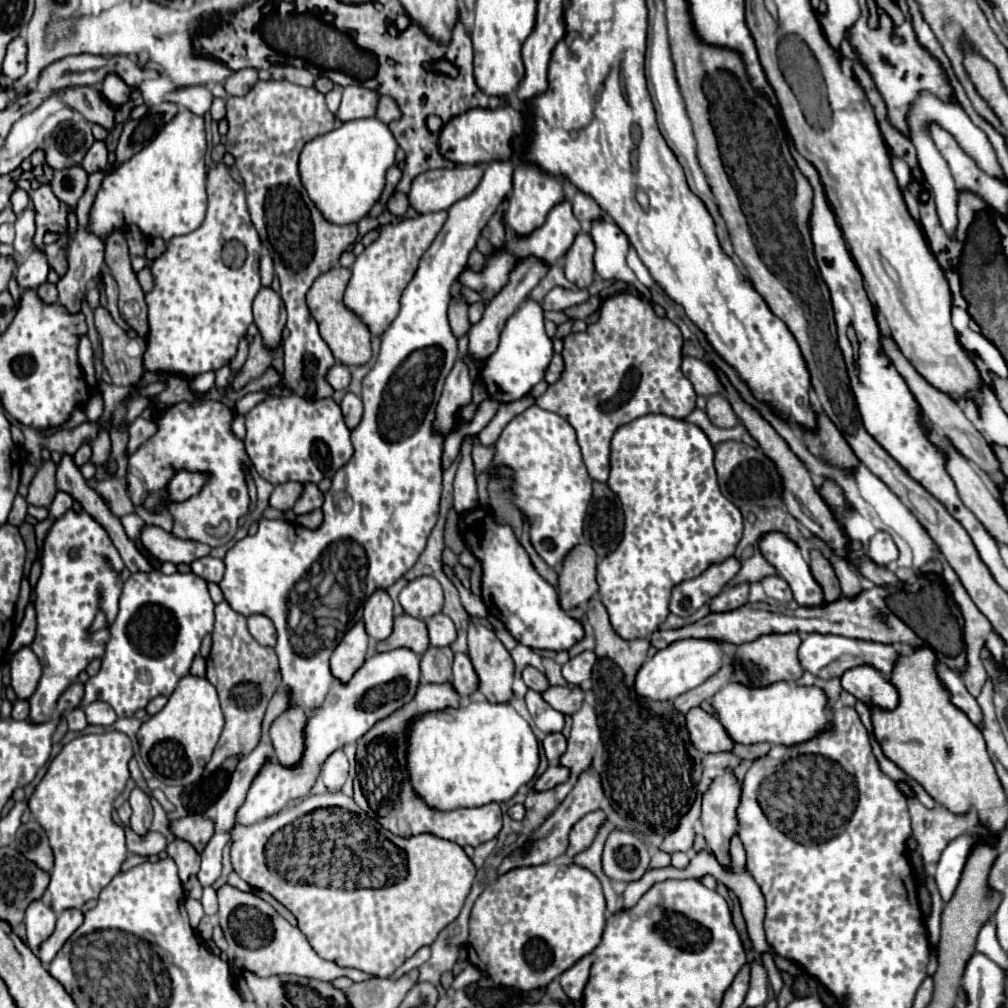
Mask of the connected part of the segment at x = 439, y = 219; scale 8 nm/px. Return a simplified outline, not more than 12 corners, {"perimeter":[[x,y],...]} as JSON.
{"perimeter":[[447,211],[381,225],[343,303],[381,335]]}

